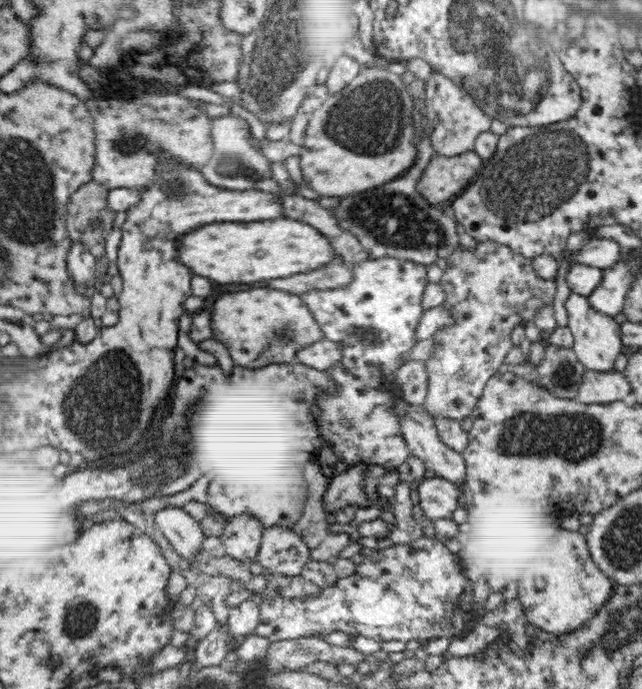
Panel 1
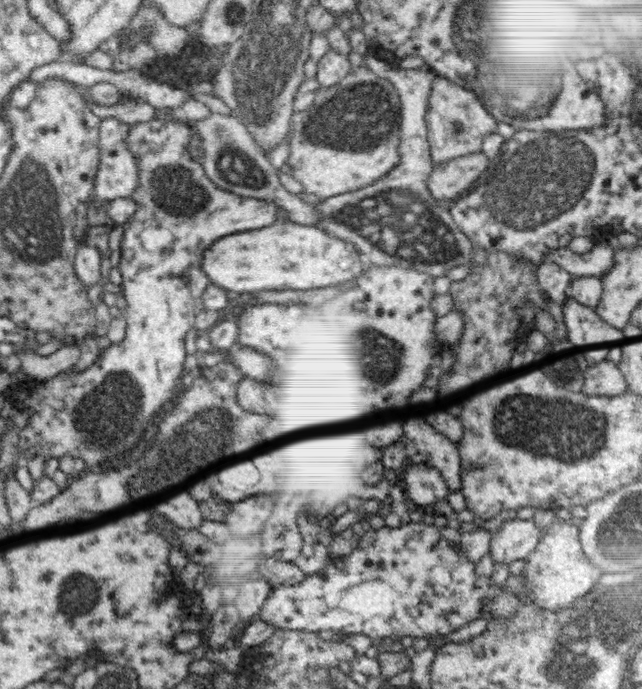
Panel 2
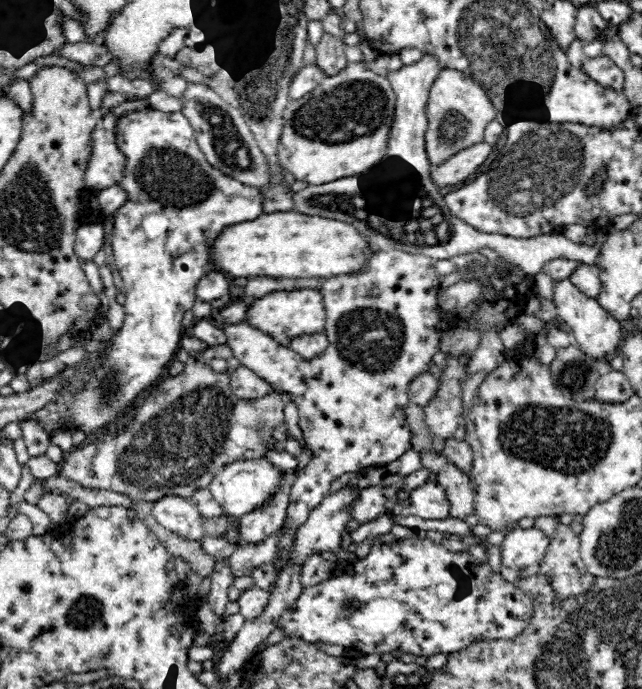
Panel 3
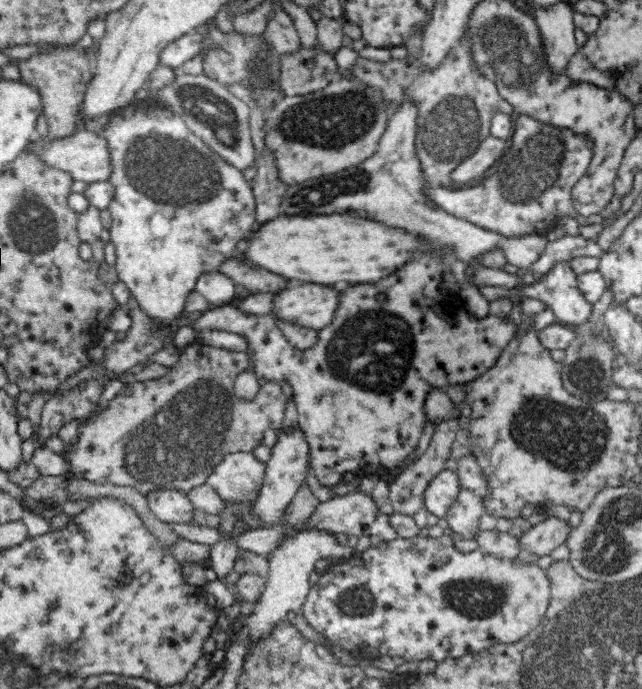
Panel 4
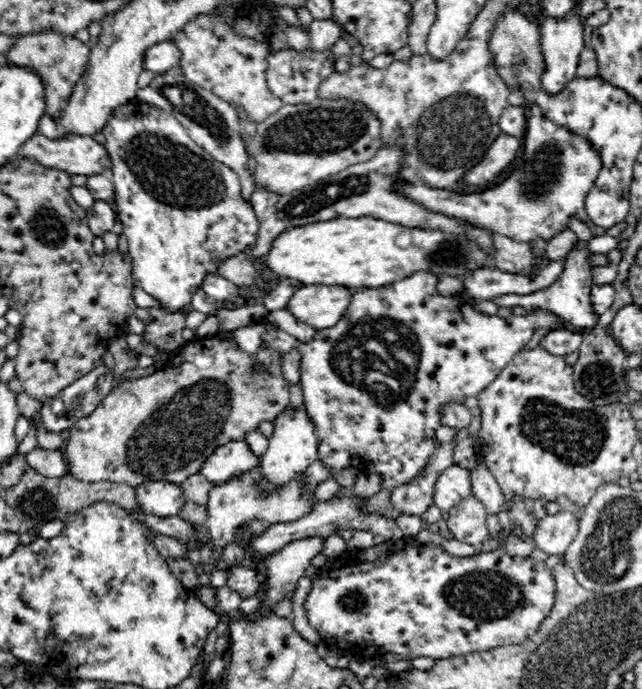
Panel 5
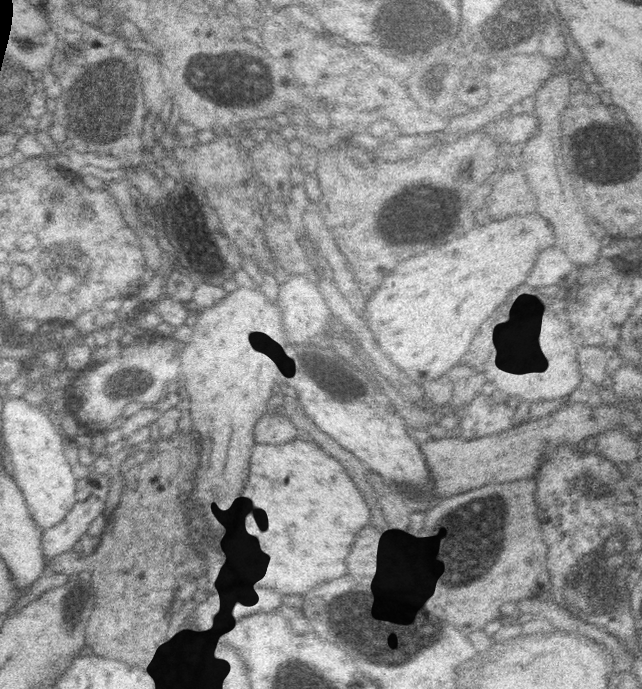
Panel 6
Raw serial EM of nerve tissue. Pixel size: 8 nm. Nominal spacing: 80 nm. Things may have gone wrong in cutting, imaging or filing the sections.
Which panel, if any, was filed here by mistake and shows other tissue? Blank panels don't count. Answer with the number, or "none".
6

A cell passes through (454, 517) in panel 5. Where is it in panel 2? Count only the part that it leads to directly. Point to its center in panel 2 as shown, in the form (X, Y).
(440, 452)

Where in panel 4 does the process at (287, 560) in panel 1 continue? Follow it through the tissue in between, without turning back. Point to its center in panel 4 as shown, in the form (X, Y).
(360, 392)

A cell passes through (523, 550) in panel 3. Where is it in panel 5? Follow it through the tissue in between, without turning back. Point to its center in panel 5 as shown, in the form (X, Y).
(552, 535)

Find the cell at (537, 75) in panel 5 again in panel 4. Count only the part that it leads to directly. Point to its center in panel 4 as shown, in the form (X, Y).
(506, 47)

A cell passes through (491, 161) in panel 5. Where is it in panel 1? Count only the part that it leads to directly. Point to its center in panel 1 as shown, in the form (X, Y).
(443, 178)

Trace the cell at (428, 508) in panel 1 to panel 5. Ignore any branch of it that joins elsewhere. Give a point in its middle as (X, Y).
(453, 486)

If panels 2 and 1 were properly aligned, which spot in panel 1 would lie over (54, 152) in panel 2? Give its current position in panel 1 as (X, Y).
(45, 140)

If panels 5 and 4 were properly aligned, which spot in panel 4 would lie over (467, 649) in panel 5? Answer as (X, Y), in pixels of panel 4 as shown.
(469, 649)

